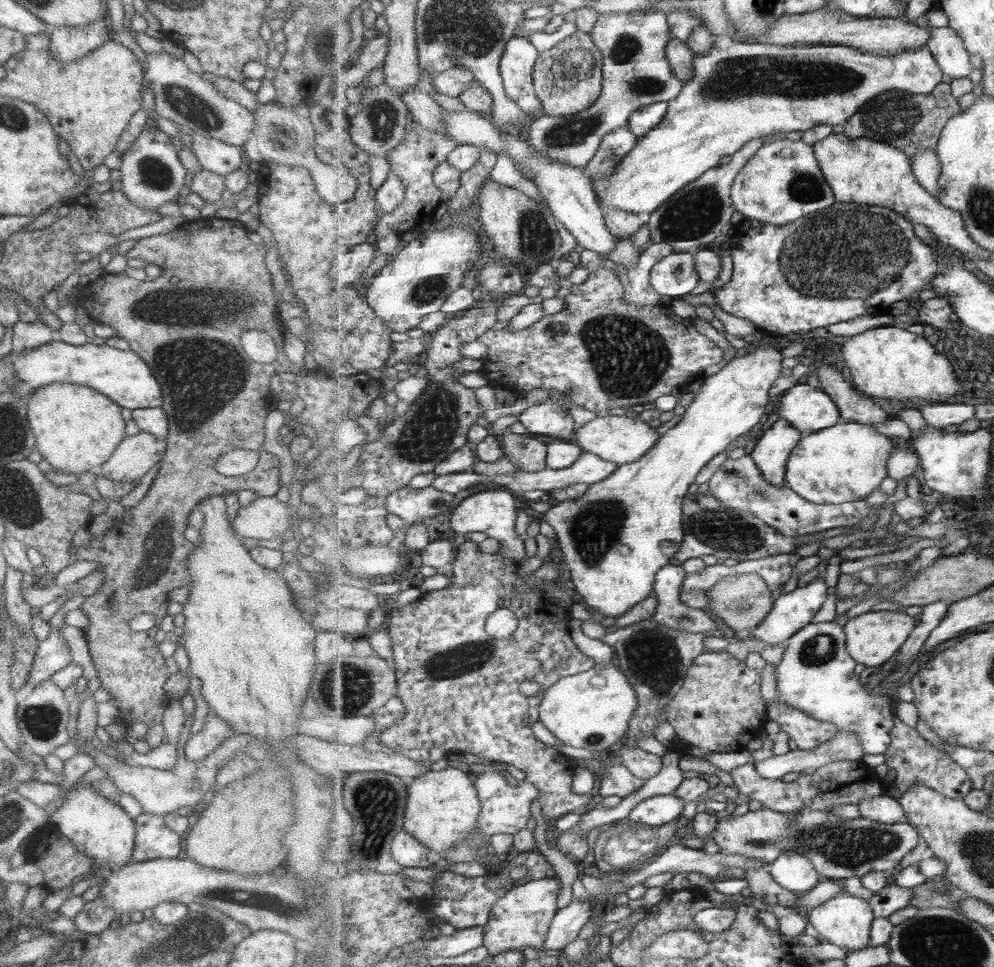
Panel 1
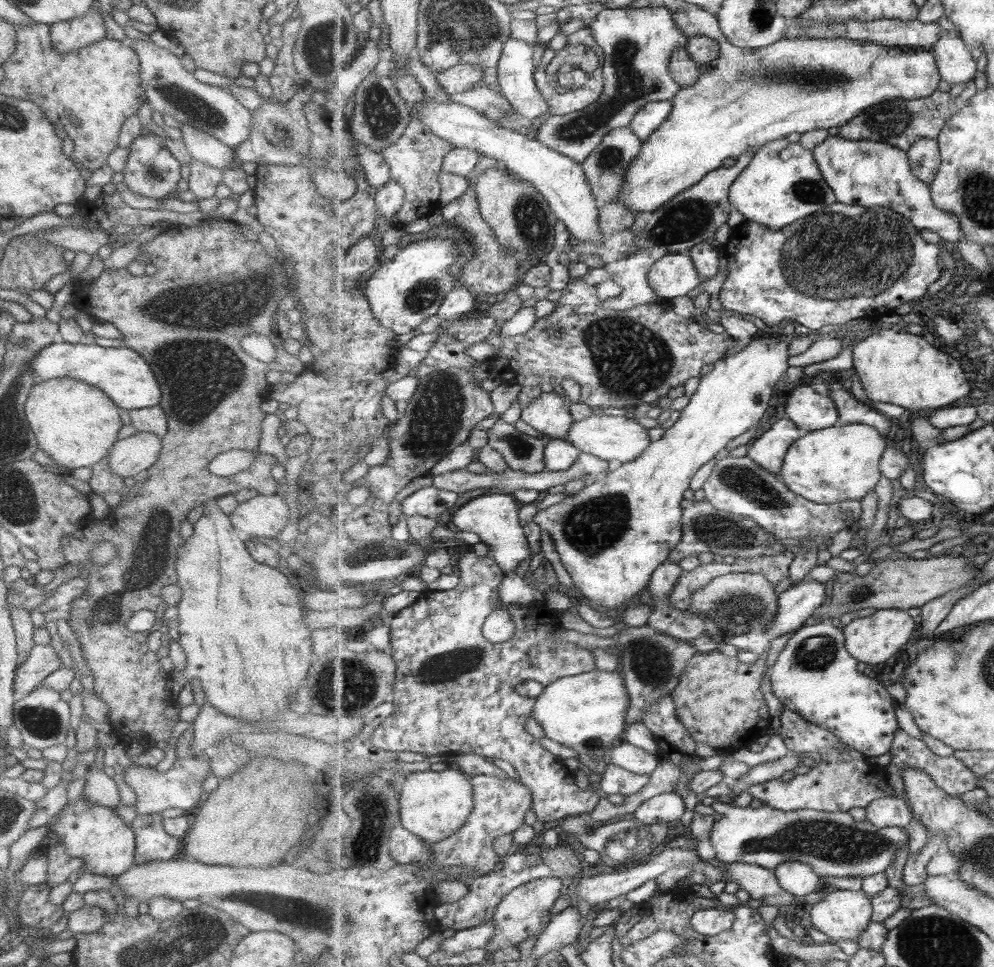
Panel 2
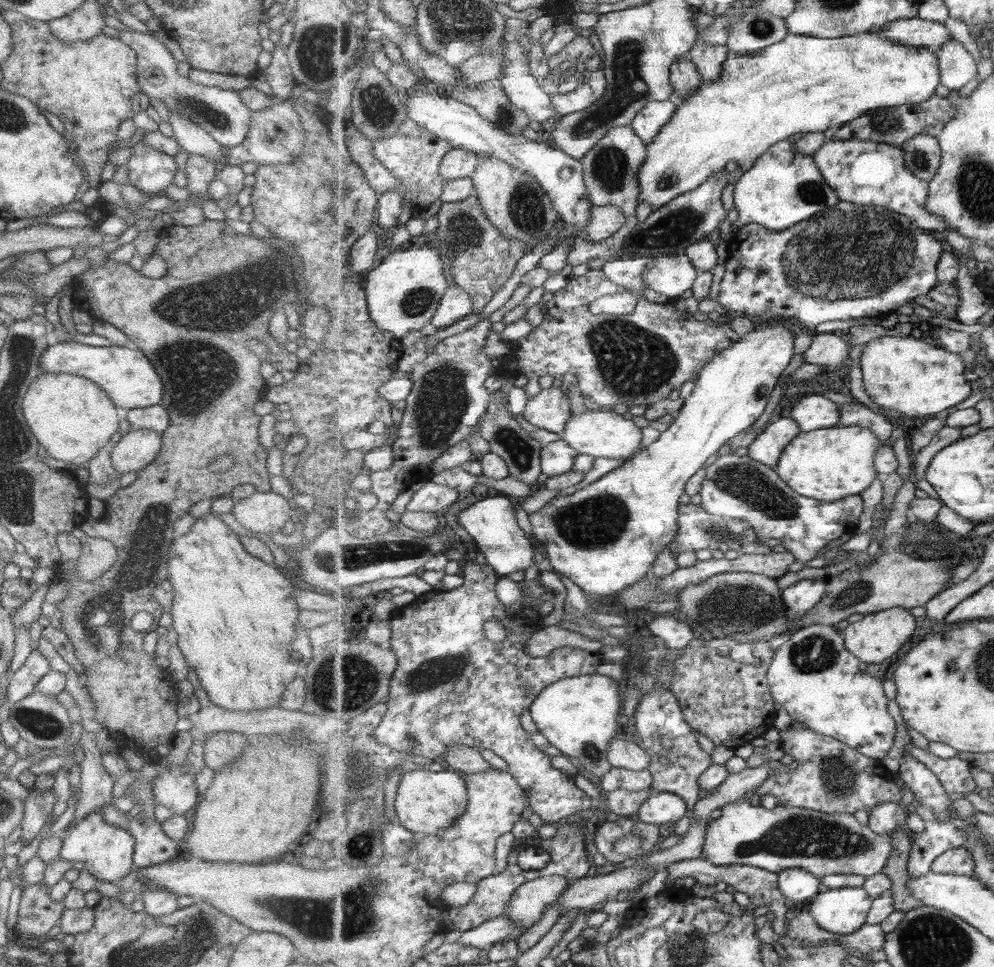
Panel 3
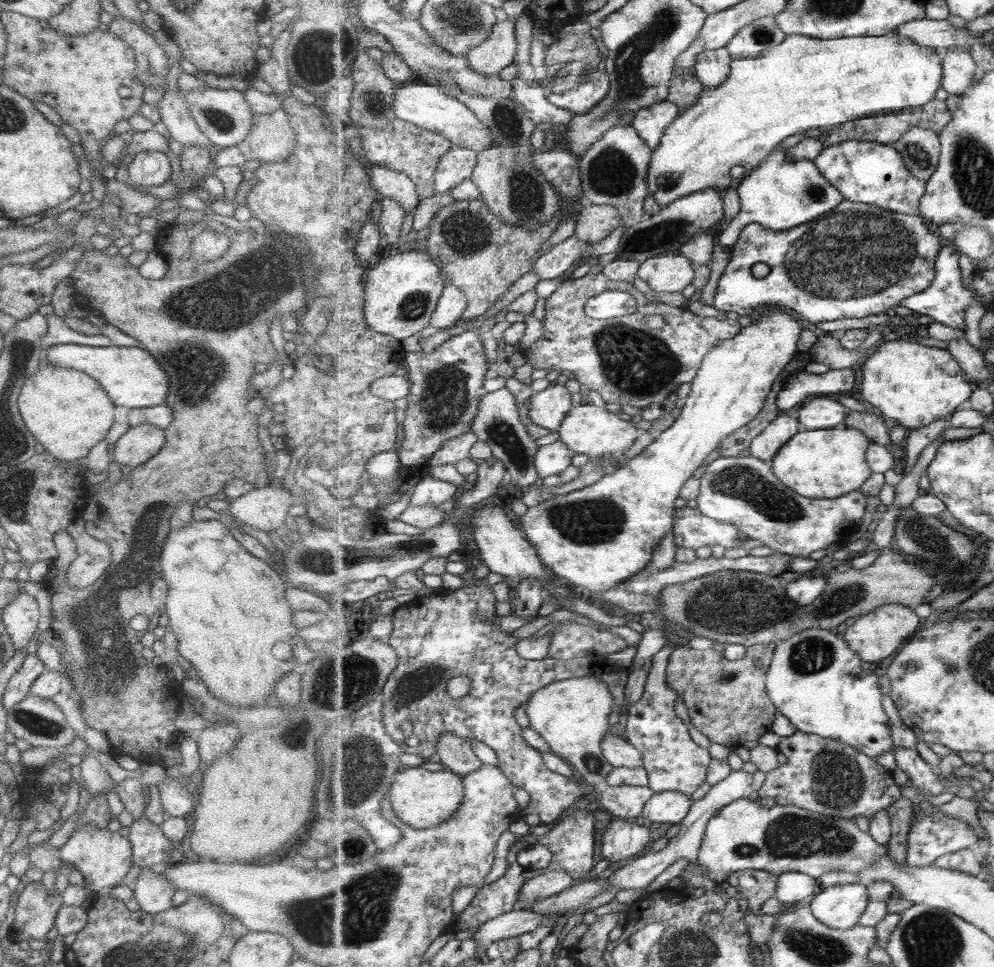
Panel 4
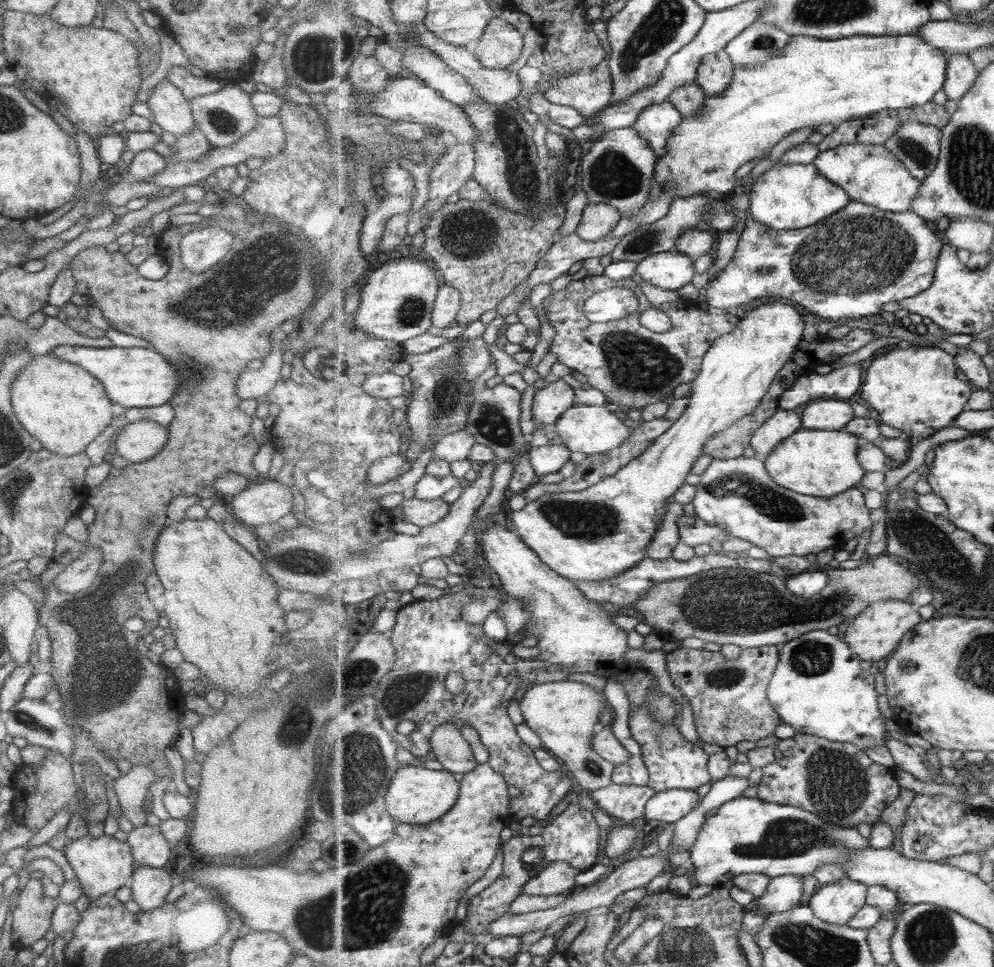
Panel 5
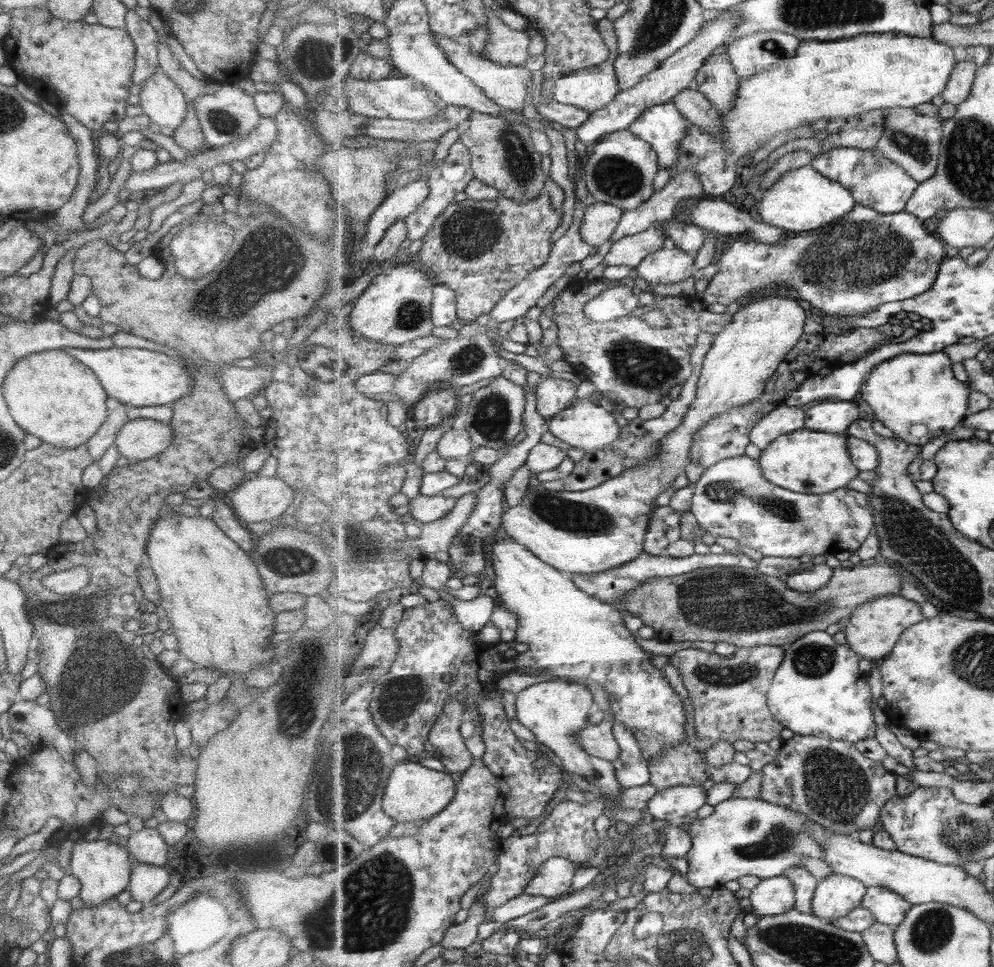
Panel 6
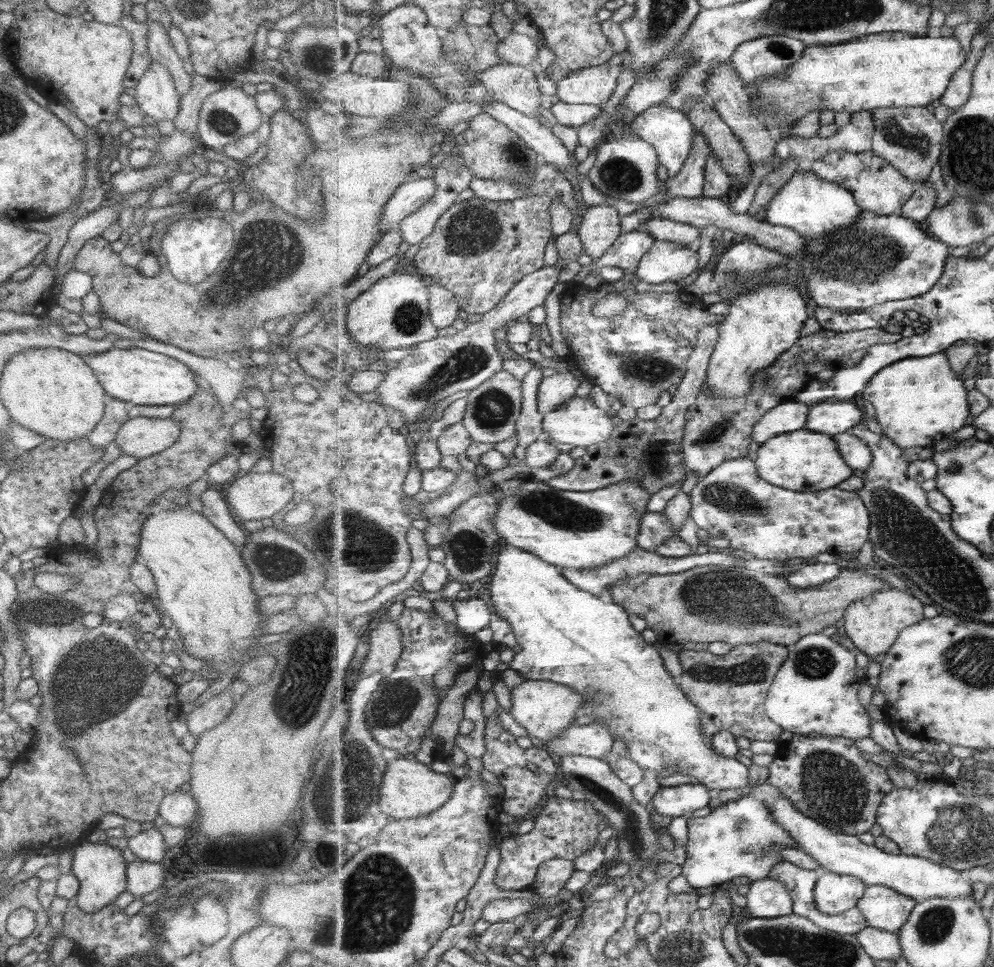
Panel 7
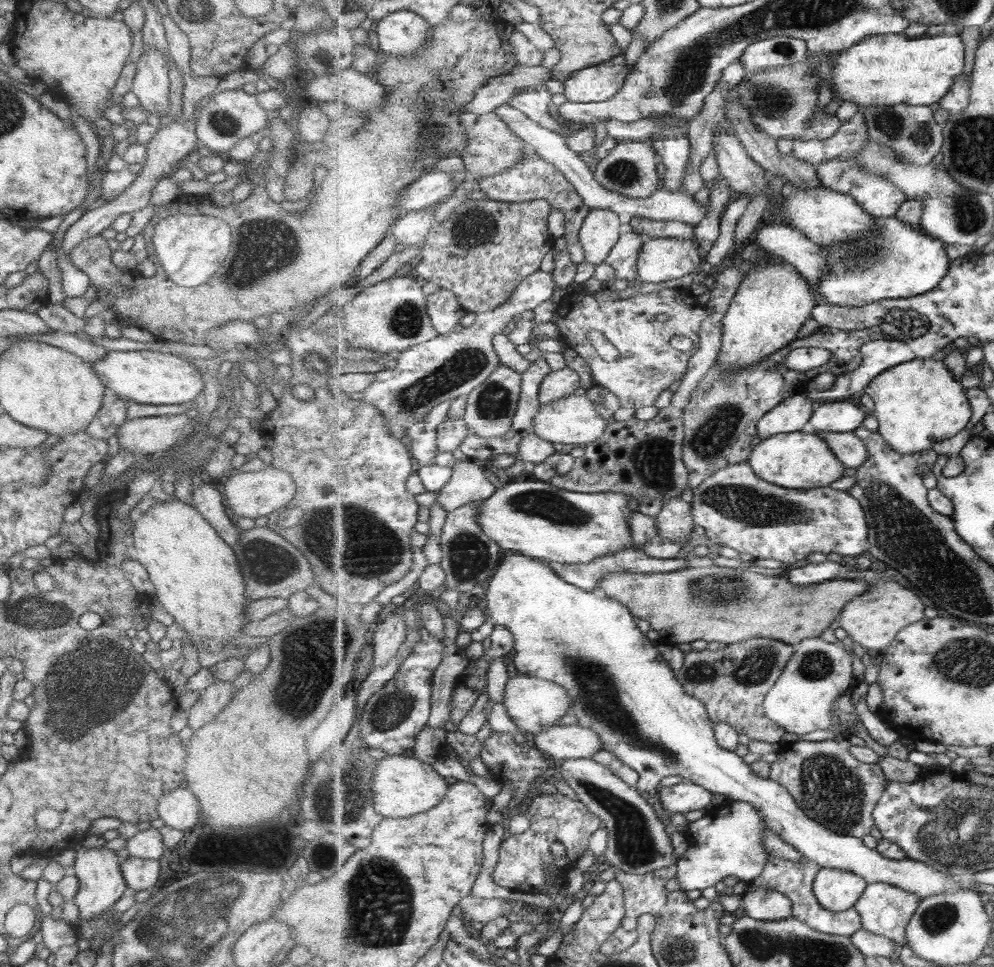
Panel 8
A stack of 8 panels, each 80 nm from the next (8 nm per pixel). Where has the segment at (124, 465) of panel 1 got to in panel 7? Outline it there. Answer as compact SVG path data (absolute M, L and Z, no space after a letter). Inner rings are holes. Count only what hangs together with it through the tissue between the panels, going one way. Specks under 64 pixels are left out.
M136 417L121 424L114 441L121 455L145 459L175 443L179 425L173 419Z

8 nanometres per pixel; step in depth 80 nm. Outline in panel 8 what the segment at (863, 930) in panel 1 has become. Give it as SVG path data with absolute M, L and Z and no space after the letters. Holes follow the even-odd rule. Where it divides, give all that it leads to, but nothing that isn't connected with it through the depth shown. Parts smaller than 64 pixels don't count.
M822 868L814 882L814 894L827 911L844 912L857 905L867 885L868 882L858 874Z

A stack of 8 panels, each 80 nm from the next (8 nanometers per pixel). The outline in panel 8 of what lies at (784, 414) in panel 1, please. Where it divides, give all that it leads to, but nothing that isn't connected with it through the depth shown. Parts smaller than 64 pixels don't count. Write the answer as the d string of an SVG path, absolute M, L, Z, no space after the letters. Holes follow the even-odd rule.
M856 399L820 402L814 412L810 424L815 432L855 432L869 416Z

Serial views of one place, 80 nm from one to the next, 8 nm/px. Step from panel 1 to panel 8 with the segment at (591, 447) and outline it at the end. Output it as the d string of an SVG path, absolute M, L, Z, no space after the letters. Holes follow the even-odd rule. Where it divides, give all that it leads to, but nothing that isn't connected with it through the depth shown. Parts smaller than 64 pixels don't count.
M585 394L569 395L560 398L551 404L545 404L540 407L535 419L533 419L533 428L535 435L548 440L558 447L562 445L573 445L574 447L591 445L606 434L609 422L597 412L593 400L589 400Z

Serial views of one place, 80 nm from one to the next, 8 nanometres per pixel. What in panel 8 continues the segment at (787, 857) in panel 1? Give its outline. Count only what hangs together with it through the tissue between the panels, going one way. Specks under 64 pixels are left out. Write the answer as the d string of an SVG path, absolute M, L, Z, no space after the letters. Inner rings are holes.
M755 887L748 889L742 900L747 916L759 921L781 922L794 917L794 904L783 891Z

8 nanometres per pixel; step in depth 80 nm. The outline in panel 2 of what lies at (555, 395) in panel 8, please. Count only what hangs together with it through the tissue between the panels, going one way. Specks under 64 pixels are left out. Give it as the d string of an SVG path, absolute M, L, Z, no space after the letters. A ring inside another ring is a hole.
M555 391L543 392L529 403L523 409L522 420L535 431L555 439L567 439L576 422L569 412L569 403Z

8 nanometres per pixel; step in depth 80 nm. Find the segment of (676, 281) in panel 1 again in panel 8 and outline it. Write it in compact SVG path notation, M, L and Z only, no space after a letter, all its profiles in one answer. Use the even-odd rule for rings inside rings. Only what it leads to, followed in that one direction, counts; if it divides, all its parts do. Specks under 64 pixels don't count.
M653 238L642 246L637 280L659 284L687 274L698 275L703 262L693 239Z

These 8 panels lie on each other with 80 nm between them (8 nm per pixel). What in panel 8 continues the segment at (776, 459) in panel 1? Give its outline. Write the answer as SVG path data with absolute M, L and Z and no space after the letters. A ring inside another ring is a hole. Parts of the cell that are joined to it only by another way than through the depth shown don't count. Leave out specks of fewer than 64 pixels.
M805 394L786 398L779 406L770 410L758 424L758 436L767 440L777 434L799 432L815 414L817 402Z

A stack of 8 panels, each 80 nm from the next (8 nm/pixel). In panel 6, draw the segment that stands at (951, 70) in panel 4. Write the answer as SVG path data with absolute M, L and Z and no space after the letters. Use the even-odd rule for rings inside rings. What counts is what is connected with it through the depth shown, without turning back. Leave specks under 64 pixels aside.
M959 61L951 74L947 88L942 92L942 98L956 107L961 105L974 89L974 81L978 74L975 62Z

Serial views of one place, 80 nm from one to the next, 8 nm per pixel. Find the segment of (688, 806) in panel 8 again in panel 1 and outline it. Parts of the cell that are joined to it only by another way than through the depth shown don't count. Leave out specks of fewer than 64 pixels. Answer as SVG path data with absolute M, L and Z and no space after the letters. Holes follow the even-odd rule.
M674 794L646 798L630 812L627 820L647 826L663 826L679 818L685 804L686 801Z

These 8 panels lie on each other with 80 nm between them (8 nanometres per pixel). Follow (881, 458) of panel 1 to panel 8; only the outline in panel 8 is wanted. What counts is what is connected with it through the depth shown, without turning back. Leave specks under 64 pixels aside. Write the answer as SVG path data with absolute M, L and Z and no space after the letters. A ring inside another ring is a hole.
M791 432L777 434L762 440L754 447L748 462L760 478L794 490L814 490L833 484L845 476L845 464L831 450L826 439L816 432Z

